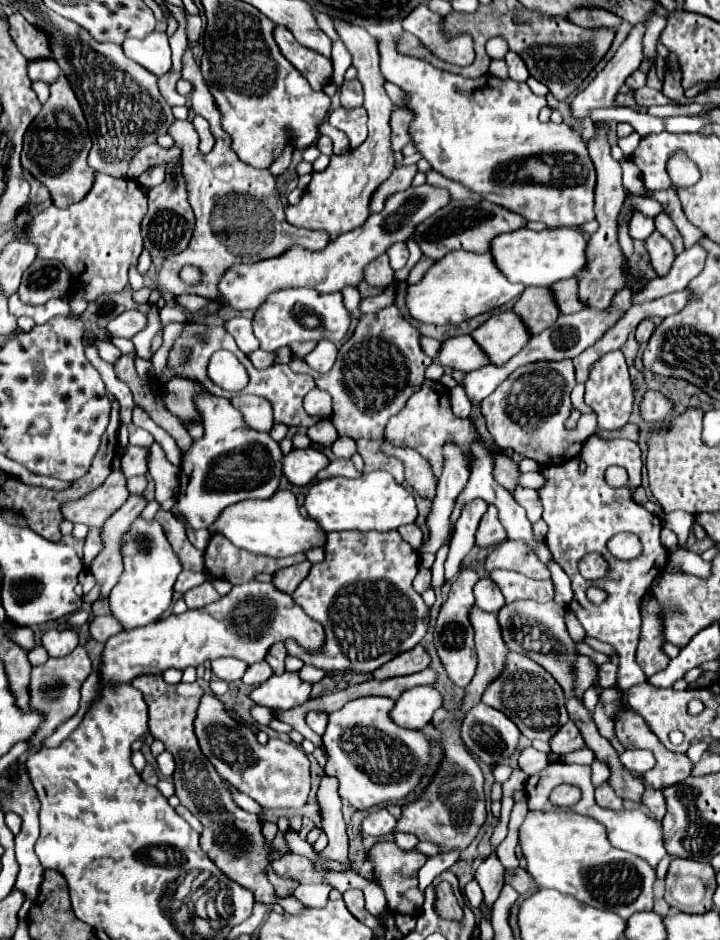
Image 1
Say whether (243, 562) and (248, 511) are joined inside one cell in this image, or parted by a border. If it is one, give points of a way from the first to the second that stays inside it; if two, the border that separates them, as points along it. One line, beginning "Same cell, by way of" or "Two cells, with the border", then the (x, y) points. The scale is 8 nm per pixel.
Two cells, with the border (212, 534), (225, 536), (226, 540), (230, 541), (230, 544), (258, 556), (285, 558), (297, 553), (304, 553)

